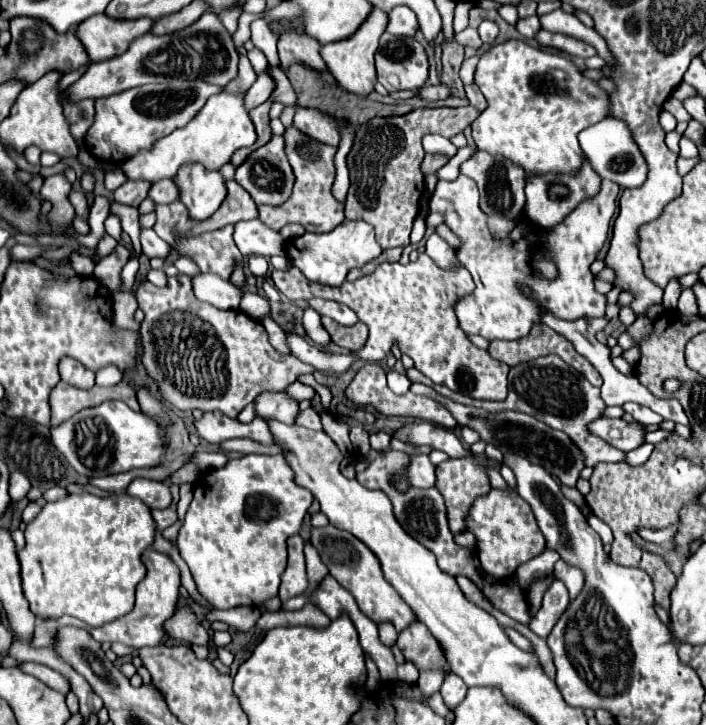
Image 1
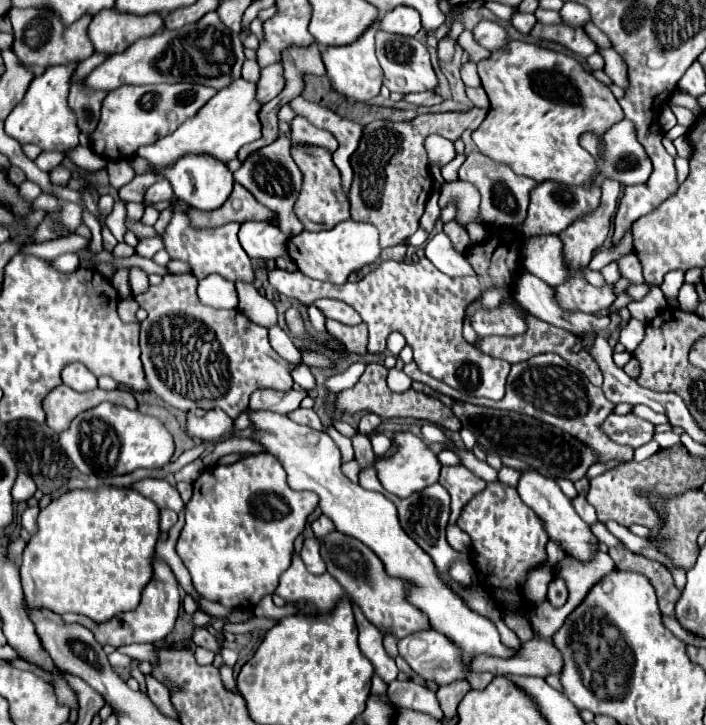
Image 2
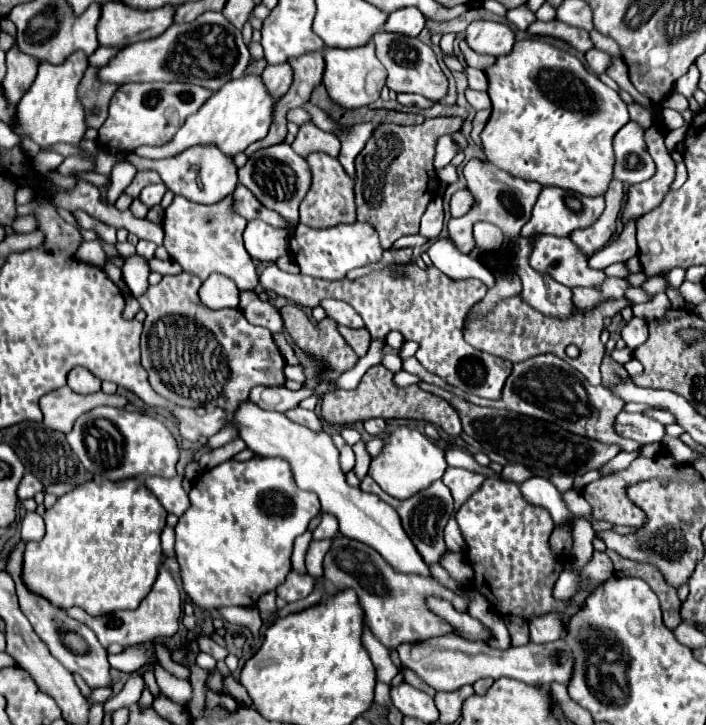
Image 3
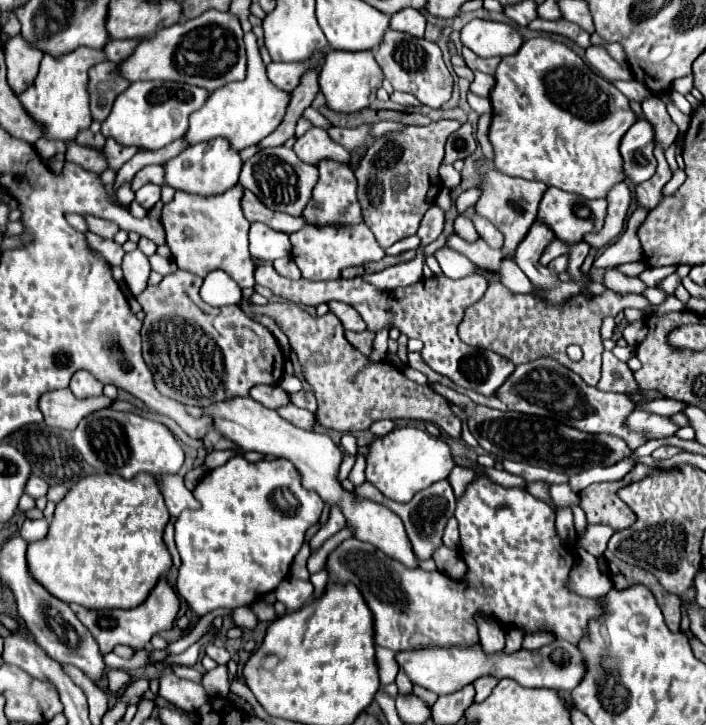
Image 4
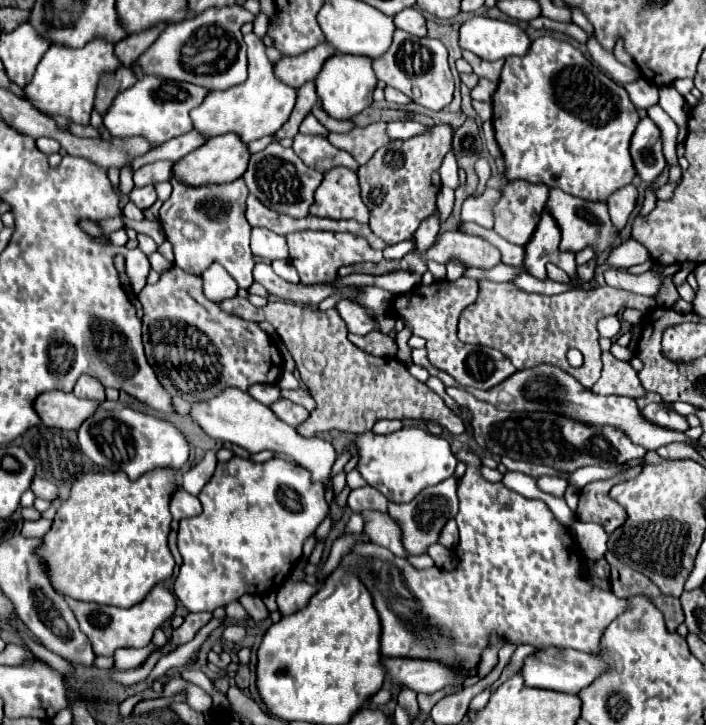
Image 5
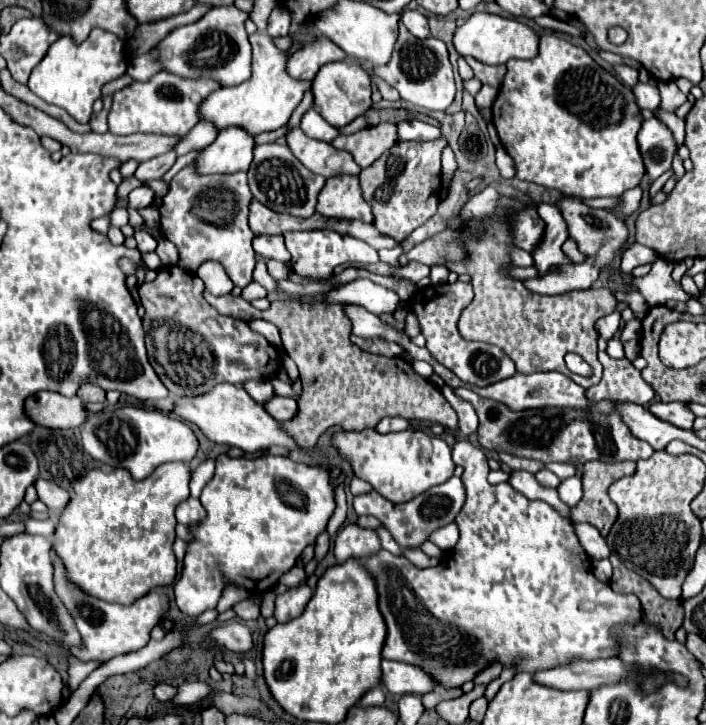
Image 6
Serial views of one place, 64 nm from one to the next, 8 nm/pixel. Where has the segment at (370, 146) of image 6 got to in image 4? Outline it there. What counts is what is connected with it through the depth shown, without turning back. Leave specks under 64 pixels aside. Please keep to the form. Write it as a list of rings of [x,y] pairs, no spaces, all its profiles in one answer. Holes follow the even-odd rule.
[[[358,126],[358,128],[328,128],[328,134],[332,136],[332,140],[336,140],[338,144],[342,144],[346,150],[352,150],[360,144],[370,146],[374,142],[374,136],[370,136],[368,126]]]

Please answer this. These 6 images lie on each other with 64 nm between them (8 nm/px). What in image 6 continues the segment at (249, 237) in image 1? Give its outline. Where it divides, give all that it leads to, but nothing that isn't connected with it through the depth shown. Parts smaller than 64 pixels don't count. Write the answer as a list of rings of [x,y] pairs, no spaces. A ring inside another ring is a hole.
[[[254,236],[252,248],[256,254],[260,254],[268,260],[272,258],[272,260],[280,260],[284,264],[290,262],[290,254],[286,252],[282,236]]]

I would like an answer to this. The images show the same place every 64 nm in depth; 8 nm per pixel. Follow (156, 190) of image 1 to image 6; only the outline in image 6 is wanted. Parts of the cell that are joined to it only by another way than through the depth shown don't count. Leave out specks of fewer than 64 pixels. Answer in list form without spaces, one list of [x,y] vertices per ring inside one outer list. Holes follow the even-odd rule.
[[[146,184],[140,186],[140,188],[136,188],[136,190],[132,190],[132,192],[128,194],[128,204],[130,204],[132,208],[136,208],[136,210],[146,208],[146,206],[150,206],[152,202],[154,202],[154,192],[152,192],[152,188],[148,188]]]

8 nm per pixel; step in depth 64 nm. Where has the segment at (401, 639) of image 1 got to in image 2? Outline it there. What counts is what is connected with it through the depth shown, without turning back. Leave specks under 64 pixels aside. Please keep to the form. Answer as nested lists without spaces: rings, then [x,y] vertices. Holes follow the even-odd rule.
[[[420,630],[398,640],[398,652],[416,674],[440,686],[464,678],[460,652],[446,636],[434,630]]]

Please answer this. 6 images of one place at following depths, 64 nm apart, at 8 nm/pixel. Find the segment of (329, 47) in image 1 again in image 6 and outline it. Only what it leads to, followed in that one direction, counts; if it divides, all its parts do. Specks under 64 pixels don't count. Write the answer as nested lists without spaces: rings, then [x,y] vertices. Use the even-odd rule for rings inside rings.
[[[346,56],[344,60],[328,62],[324,64],[324,68],[320,68],[320,72],[312,82],[312,94],[314,94],[314,104],[320,108],[320,116],[328,124],[340,128],[352,122],[354,118],[362,116],[372,106],[372,100],[370,100],[372,76],[362,60],[354,60],[352,56]]]

